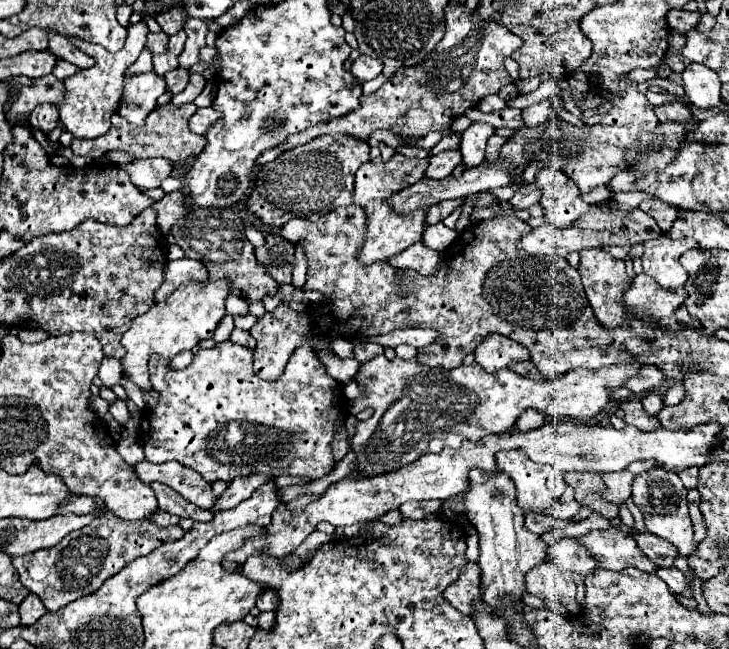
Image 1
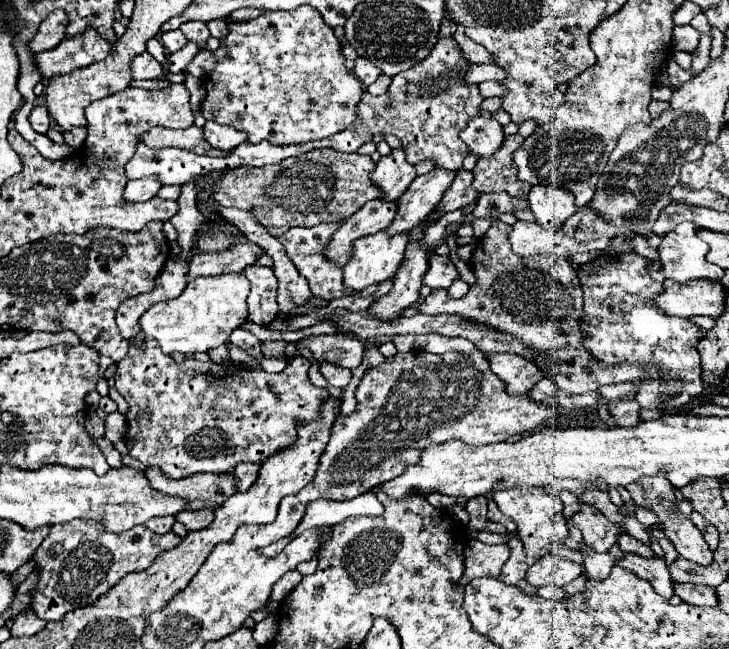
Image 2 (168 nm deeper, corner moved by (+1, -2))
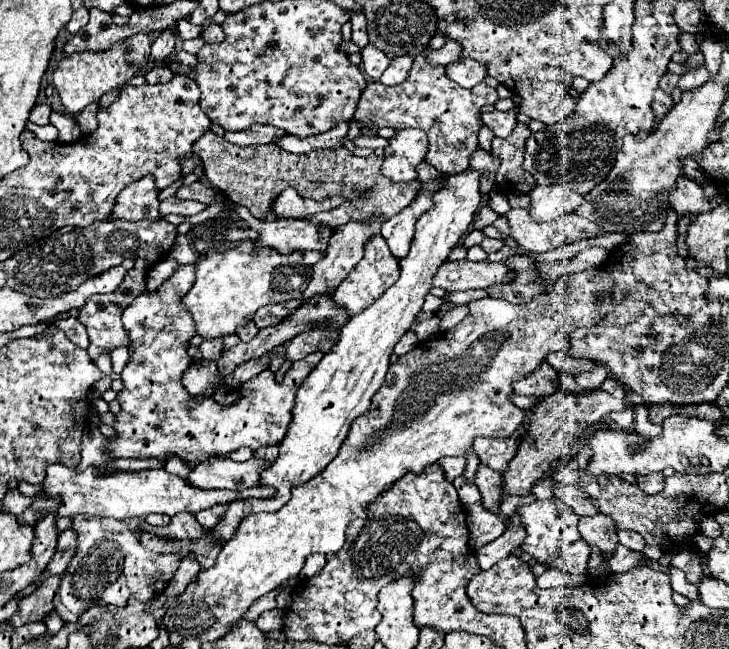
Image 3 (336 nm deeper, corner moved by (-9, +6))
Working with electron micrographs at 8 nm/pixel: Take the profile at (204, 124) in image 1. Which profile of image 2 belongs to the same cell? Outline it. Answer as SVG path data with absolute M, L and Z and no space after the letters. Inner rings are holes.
M209 119L203 127L203 135L205 135L205 141L211 145L211 147L217 147L217 149L233 149L237 145L241 145L247 137L245 133L229 127L229 125L219 125L217 121Z

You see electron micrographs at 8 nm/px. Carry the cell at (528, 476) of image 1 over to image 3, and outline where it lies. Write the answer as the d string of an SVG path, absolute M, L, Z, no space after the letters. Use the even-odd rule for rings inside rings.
M559 499L553 501L535 501L531 505L523 505L517 509L517 513L521 515L521 521L525 525L527 531L527 539L521 545L521 551L527 551L529 555L533 555L533 559L541 565L549 565L555 561L555 557L559 557L559 553L575 543L577 539L581 539L579 531L577 531L577 521L579 517Z

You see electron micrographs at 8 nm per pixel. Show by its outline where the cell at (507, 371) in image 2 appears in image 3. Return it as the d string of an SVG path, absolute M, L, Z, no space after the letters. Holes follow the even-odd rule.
M545 361L533 373L529 373L523 381L513 383L513 393L529 395L529 397L547 397L559 389L559 373Z

